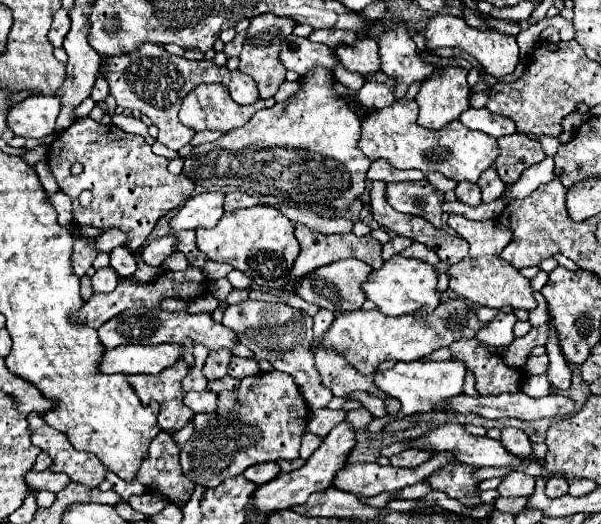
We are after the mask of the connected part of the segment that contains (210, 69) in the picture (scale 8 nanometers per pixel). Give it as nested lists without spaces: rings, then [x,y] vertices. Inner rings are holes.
[[[151,42],[143,44],[135,52],[109,58],[109,68],[103,72],[103,76],[109,82],[109,88],[111,88],[111,94],[115,96],[115,100],[117,100],[117,106],[125,108],[125,110],[137,110],[137,112],[149,116],[149,120],[159,128],[157,140],[171,150],[183,148],[195,136],[195,130],[179,124],[179,118],[177,118],[181,100],[195,86],[205,84],[205,82],[219,82],[219,84],[227,86],[227,90],[231,92],[231,98],[237,104],[251,104],[259,98],[257,84],[251,76],[247,76],[239,70],[229,72],[225,66],[219,68],[211,60],[191,62],[183,56],[173,56],[173,54],[165,52],[163,46],[157,46],[157,44],[151,44]]]

